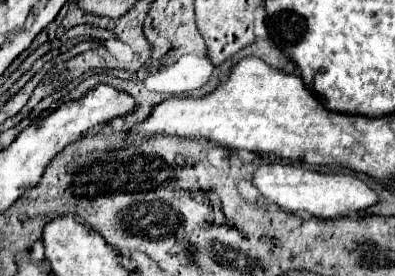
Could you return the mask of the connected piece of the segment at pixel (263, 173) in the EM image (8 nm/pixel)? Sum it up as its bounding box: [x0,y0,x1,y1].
[253,164,379,220]

